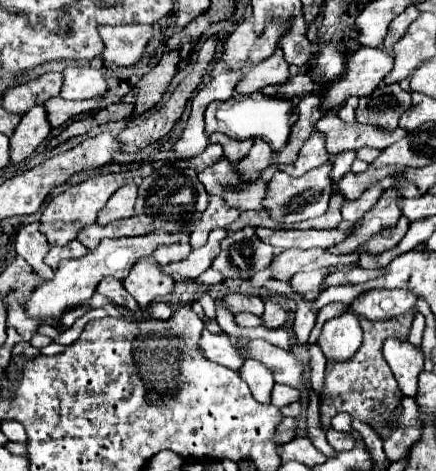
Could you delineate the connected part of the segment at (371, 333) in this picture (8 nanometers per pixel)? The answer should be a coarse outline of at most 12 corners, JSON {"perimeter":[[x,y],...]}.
{"perimeter":[[415,315],[369,323],[353,359],[329,363],[321,427],[345,411],[381,439],[401,411],[381,353],[407,341]]}

